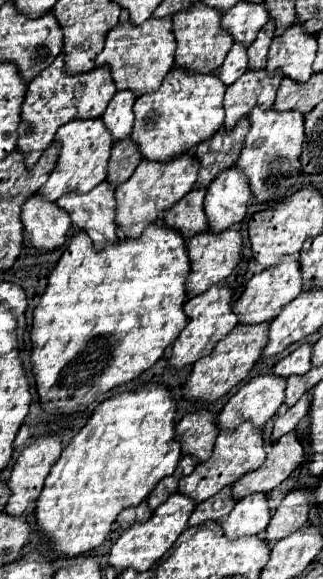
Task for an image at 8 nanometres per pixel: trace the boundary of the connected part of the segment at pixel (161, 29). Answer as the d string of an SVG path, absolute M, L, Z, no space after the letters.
M150 17L142 25L126 21L108 31L106 45L96 57L96 65L110 65L116 89L132 89L136 95L144 95L156 91L166 73L174 67L174 51L176 39L172 37L172 17Z

